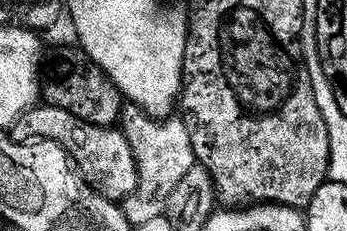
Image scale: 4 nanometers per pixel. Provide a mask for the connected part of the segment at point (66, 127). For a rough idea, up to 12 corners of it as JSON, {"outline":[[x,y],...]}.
{"outline":[[39,102],[24,137],[60,144],[84,184],[121,202],[137,166],[118,127]]}

